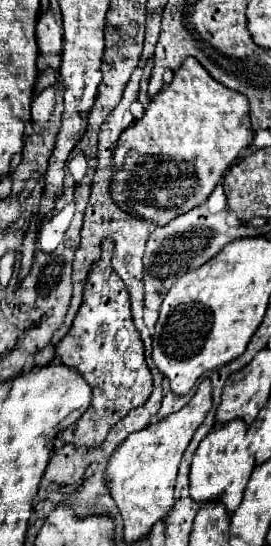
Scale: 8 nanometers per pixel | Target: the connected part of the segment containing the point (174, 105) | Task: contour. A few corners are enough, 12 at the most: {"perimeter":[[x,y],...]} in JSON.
{"perimeter":[[185,58],[119,138],[111,198],[165,226],[251,142],[249,100]]}

